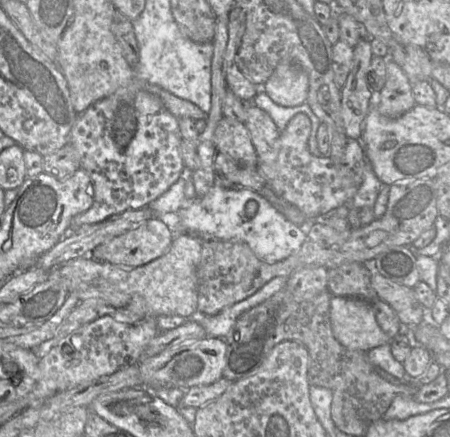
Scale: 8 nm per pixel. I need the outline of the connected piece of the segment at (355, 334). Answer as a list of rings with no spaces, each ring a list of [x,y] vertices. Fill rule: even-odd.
[[[332,295],[330,323],[334,337],[350,350],[367,352],[392,339],[377,324],[372,303],[364,299]]]

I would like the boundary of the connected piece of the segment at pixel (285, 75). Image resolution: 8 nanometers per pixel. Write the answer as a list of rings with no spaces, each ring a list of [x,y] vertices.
[[[281,62],[263,85],[263,90],[276,104],[294,107],[306,102],[308,87],[308,75],[303,69]]]

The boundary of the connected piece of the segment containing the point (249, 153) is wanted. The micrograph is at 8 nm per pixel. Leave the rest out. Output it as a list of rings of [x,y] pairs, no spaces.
[[[223,117],[215,129],[214,144],[217,152],[227,155],[240,167],[257,166],[258,155],[244,123]]]

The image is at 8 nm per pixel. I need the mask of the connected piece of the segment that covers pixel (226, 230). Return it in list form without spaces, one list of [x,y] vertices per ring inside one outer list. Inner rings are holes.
[[[182,175],[161,196],[147,205],[154,217],[177,213],[183,232],[197,235],[202,240],[243,241],[258,259],[268,264],[286,259],[298,251],[306,239],[306,227],[298,227],[287,220],[267,198],[253,189],[214,185],[203,197],[188,200],[184,194],[185,183],[186,177]],[[250,200],[258,204],[257,211],[251,218],[245,213],[245,205]]]

